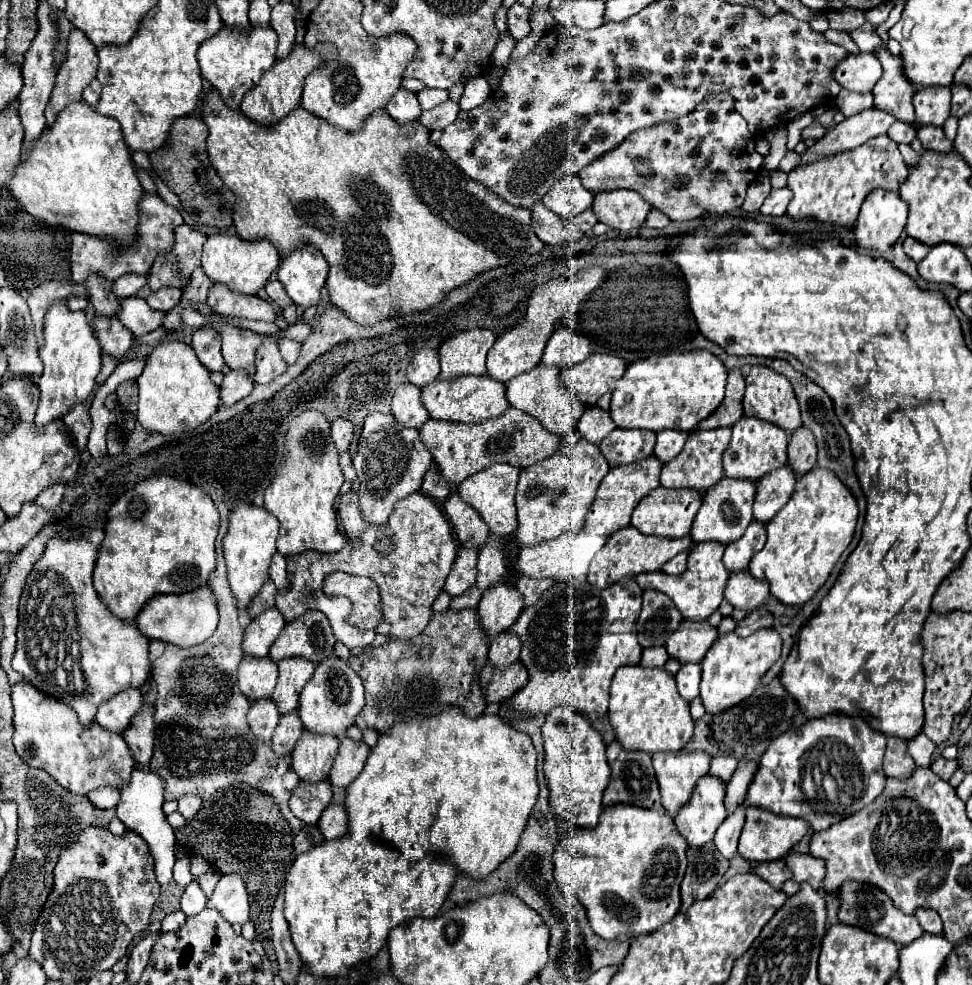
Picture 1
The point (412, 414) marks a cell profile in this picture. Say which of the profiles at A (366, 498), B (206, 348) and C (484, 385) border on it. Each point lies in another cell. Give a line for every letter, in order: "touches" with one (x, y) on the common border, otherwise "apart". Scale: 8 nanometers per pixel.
A: touches (402, 423)
B: apart
C: touches (423, 404)

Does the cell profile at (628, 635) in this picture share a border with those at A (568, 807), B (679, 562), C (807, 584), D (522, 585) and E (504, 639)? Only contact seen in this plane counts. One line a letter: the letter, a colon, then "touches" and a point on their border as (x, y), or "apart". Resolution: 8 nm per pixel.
A: touches (571, 711)
B: apart
C: apart
D: touches (535, 602)
E: touches (520, 642)

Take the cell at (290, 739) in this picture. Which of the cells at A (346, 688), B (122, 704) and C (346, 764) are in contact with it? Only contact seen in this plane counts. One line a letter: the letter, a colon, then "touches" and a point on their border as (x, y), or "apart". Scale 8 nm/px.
A: touches (300, 719)
B: apart
C: apart

